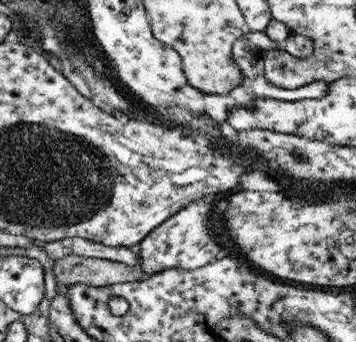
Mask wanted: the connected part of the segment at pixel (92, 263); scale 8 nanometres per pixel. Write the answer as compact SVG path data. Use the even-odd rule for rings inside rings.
M66 255L54 262L54 276L59 286L87 284L105 287L125 282L147 279L146 273L137 266L119 261Z

